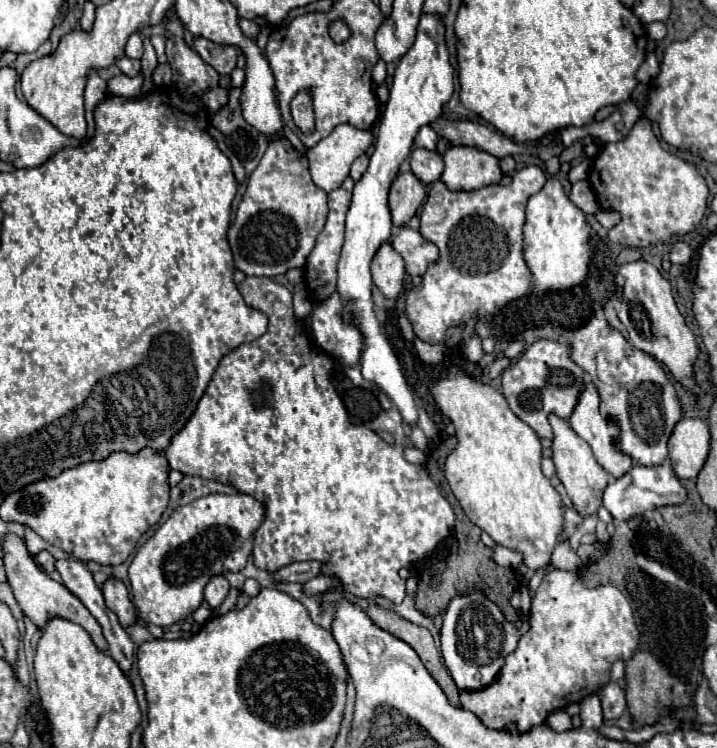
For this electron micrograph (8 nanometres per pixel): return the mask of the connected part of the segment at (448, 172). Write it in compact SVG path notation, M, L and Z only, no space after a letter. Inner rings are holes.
M451 147L445 155L445 171L441 181L449 191L475 191L501 181L499 161L473 147Z

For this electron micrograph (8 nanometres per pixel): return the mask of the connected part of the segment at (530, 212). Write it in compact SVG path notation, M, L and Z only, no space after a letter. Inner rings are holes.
M549 179L539 193L529 197L525 219L525 261L529 261L535 279L533 291L537 295L569 289L587 279L591 257L589 233L591 227L585 221L585 215L569 201L557 179Z

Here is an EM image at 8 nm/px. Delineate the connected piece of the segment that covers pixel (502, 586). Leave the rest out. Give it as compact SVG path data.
M449 437L447 441L443 441L437 449L433 449L427 457L427 471L431 475L431 479L441 485L441 491L445 493L445 497L449 499L453 511L455 511L455 527L453 527L453 537L457 541L457 549L451 551L451 555L447 557L447 567L427 567L421 571L421 581L419 581L419 589L417 589L417 597L415 597L415 605L419 611L427 613L427 615L435 615L435 613L441 613L445 609L445 605L455 597L455 595L461 595L461 593L469 593L471 587L483 587L489 597L493 597L493 601L497 601L499 609L503 611L505 619L515 623L517 621L517 611L513 609L511 605L511 597L513 593L519 589L519 573L515 569L505 569L505 567L499 567L495 561L493 561L493 553L491 549L487 549L481 539L479 539L479 533L481 529L477 525L473 525L469 519L463 519L465 513L463 509L459 507L459 503L455 501L445 477L443 477L443 463L445 463L445 457L449 455L449 451L455 447L455 437Z

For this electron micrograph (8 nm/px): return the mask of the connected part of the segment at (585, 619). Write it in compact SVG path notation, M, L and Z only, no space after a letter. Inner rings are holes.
M549 571L531 601L529 631L521 637L517 649L505 659L499 679L479 691L461 691L461 707L473 711L485 725L493 729L503 729L507 723L517 723L517 727L525 731L543 723L551 711L595 693L609 679L611 663L615 659L627 661L633 655L637 641L639 631L631 605L617 587L603 585L589 589L573 571Z

